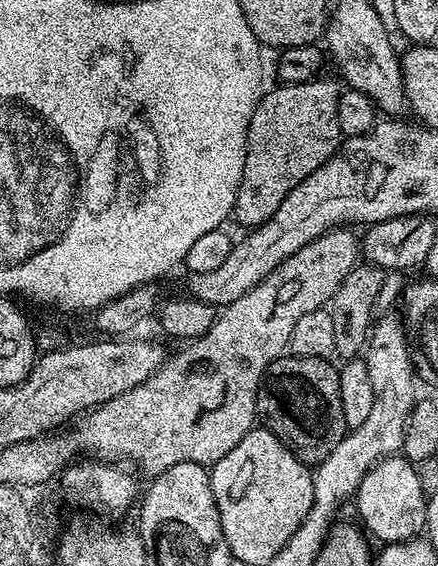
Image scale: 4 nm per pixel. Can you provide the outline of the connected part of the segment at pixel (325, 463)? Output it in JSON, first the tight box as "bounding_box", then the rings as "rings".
{"bounding_box":[313,315,417,513],"rings":[[[386,315],[378,318],[372,324],[369,334],[369,340],[365,346],[365,360],[369,367],[369,383],[373,383],[373,408],[369,410],[365,423],[354,426],[341,439],[341,443],[337,443],[337,447],[333,447],[333,451],[329,451],[329,455],[320,461],[314,470],[315,478],[315,498],[313,499],[313,507],[315,513],[336,513],[340,512],[339,504],[343,500],[354,498],[356,489],[359,488],[361,479],[365,479],[365,475],[379,461],[398,454],[403,445],[403,429],[407,426],[407,417],[411,414],[411,408],[414,407],[417,394],[415,394],[415,373],[417,377],[417,369],[411,366],[411,353],[407,350],[409,338],[407,330],[403,328],[403,322],[398,316]]]}

